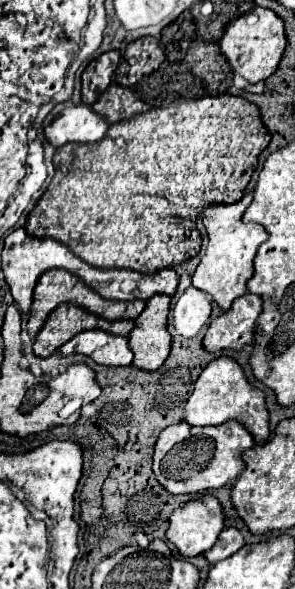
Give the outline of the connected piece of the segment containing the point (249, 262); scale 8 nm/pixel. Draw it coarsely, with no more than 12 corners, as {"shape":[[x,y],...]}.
{"shape":[[252,194],[206,208],[208,246],[192,286],[222,310],[246,294],[268,238],[242,222]]}

